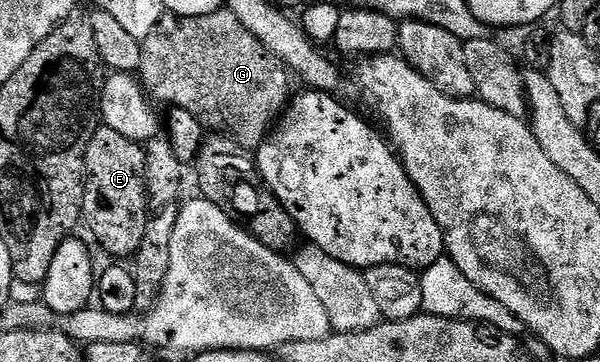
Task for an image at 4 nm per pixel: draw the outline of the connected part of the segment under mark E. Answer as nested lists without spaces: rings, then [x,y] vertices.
[[[100,125],[99,131],[93,136],[93,140],[89,143],[87,154],[87,187],[84,192],[84,204],[82,217],[85,222],[91,225],[91,230],[95,233],[95,238],[108,250],[111,254],[116,254],[116,259],[127,260],[135,255],[141,248],[141,240],[145,240],[145,228],[147,227],[147,219],[149,217],[149,203],[147,201],[147,181],[145,180],[145,156],[147,155],[146,149],[140,143],[129,140],[129,136],[121,136],[121,132],[113,132],[113,128],[109,128],[105,125]]]

